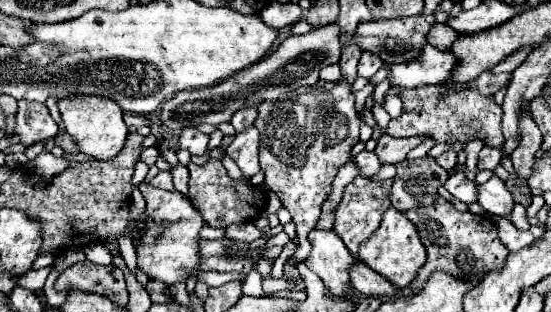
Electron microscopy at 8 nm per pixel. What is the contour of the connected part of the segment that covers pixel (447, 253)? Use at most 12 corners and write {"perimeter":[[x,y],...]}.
{"perimeter":[[443,196],[405,216],[427,262],[467,282],[503,268],[509,250],[491,218],[459,212]]}

